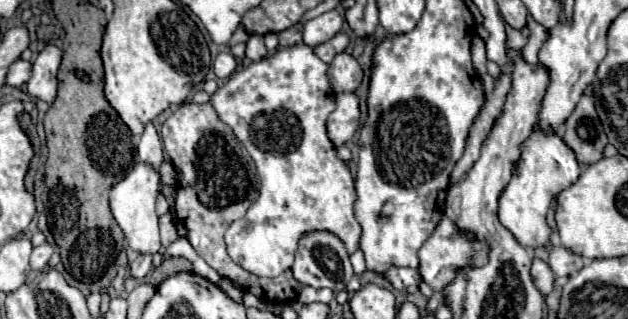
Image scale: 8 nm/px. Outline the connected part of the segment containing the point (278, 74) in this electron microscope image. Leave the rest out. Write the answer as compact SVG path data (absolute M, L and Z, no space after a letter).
M305 43L277 49L273 55L255 61L241 71L235 71L227 83L211 95L211 103L221 121L227 123L235 137L245 145L255 161L261 177L257 201L249 207L243 219L233 221L225 233L229 257L257 277L277 277L293 265L299 239L307 231L325 229L335 233L349 253L359 249L361 227L353 215L355 183L347 163L337 159L335 147L327 137L327 117L335 109L335 93L331 91L327 65Z

